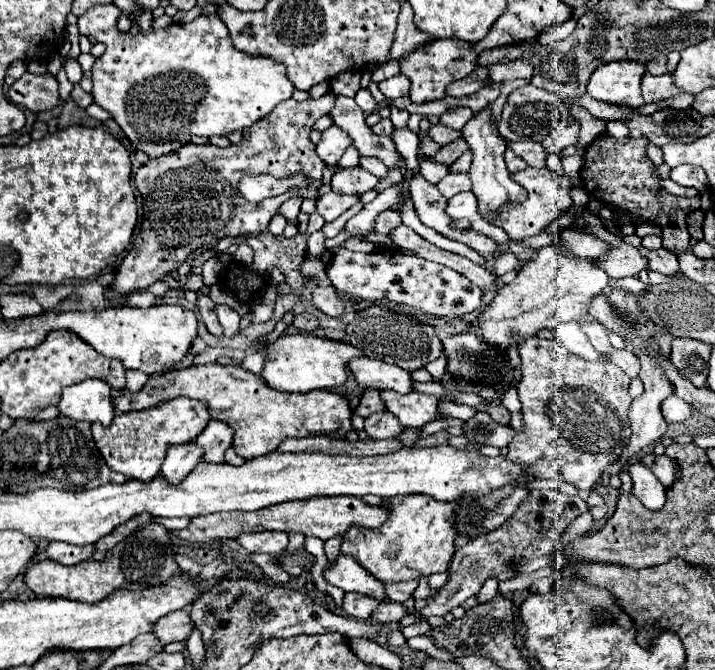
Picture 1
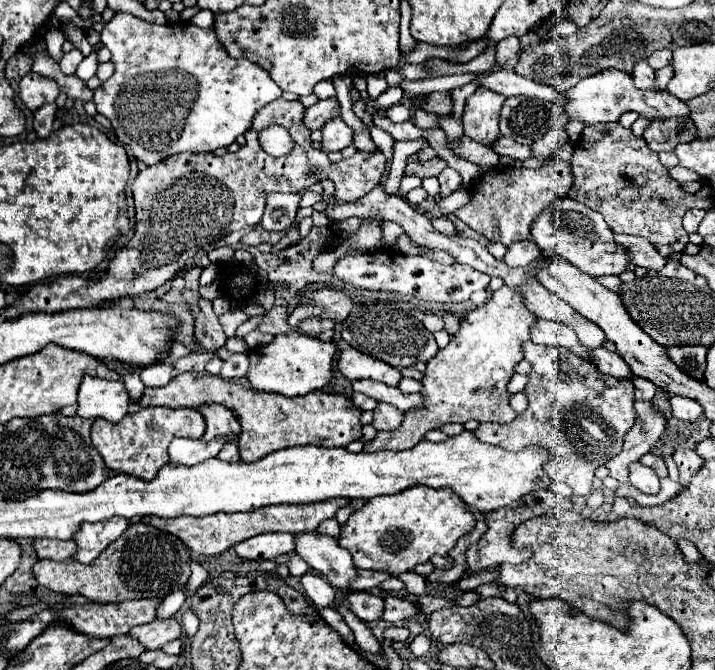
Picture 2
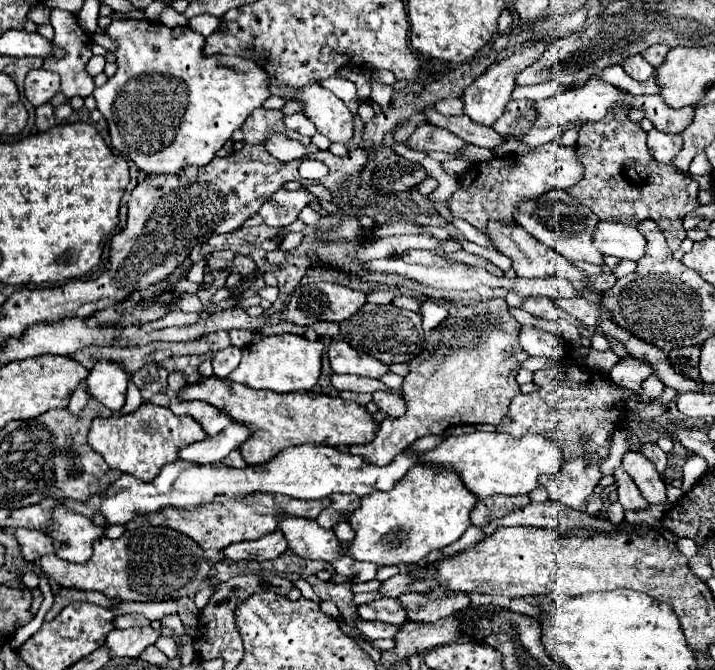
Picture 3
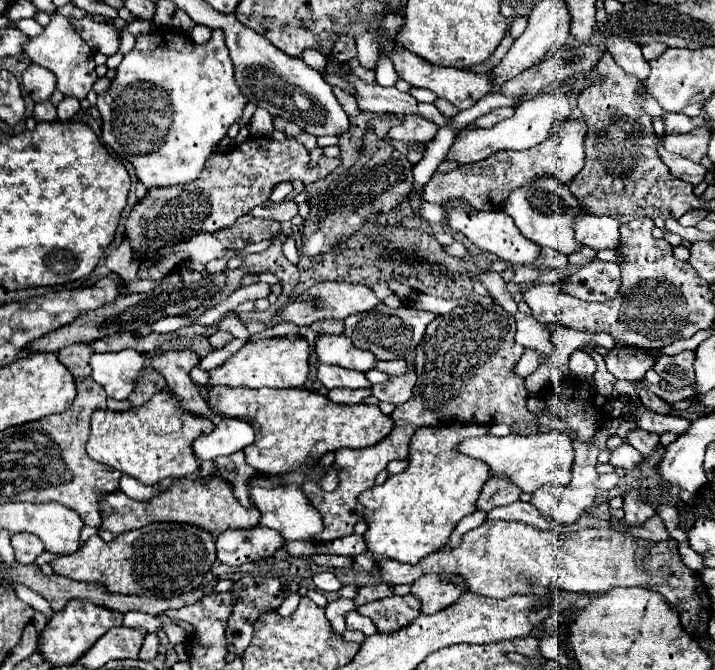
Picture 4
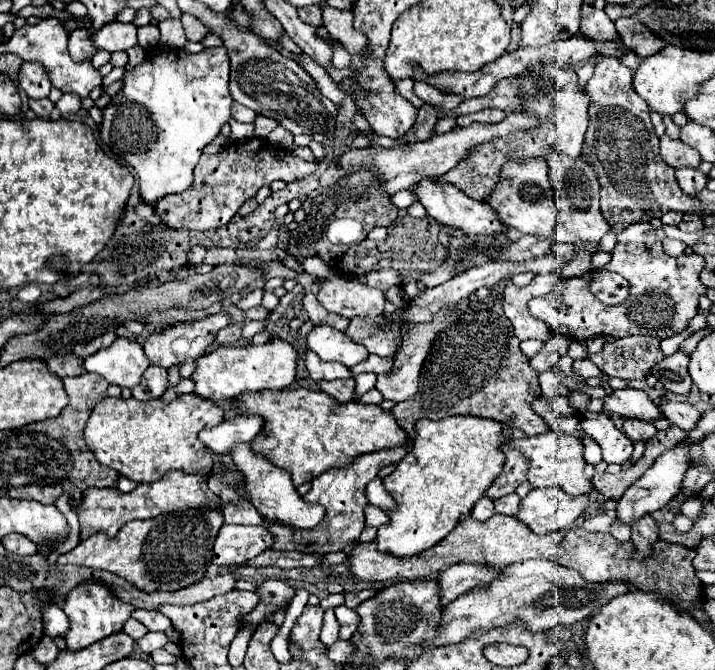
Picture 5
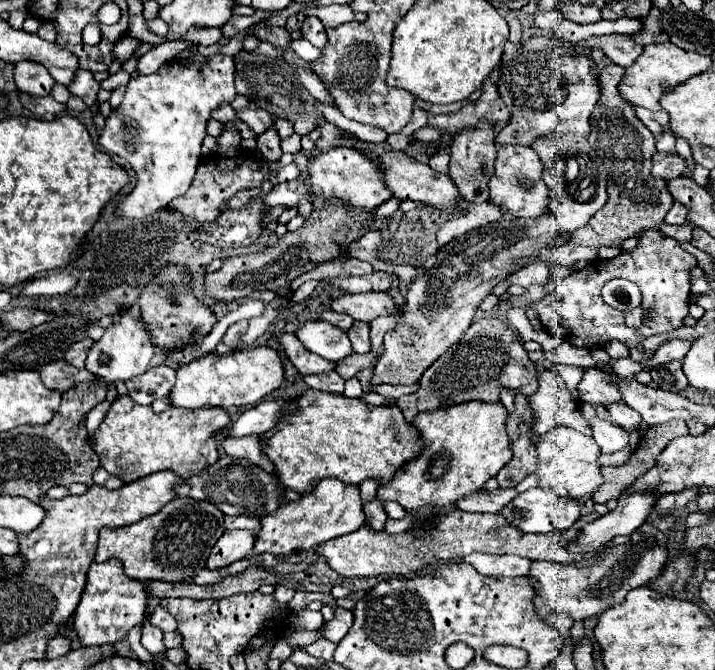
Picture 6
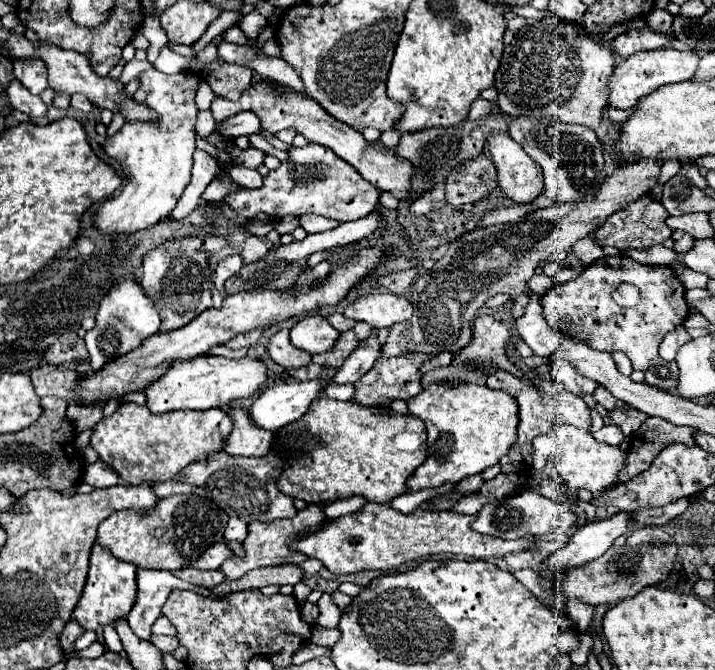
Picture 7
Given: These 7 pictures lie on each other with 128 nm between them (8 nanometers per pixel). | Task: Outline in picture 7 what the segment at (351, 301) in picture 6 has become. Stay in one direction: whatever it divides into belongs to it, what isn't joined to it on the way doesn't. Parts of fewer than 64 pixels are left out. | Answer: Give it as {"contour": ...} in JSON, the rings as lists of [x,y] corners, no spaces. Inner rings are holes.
{"contour":[[[392,292],[368,294],[348,304],[344,308],[344,316],[362,320],[372,328],[390,328],[392,324],[404,322],[412,316],[412,304],[408,298]]]}

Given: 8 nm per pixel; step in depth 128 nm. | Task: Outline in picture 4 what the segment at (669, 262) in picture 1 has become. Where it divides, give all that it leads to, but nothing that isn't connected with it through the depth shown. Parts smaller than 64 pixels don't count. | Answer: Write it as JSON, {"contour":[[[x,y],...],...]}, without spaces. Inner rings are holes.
{"contour":[[[584,214],[576,222],[576,238],[594,250],[620,248],[620,222],[614,218]]]}

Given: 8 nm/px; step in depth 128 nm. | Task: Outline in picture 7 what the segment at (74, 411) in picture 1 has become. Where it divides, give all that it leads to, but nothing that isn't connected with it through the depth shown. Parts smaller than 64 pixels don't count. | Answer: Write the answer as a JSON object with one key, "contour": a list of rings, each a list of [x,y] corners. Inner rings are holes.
{"contour":[[[124,278],[112,288],[100,302],[96,312],[96,326],[86,332],[86,348],[90,352],[90,366],[94,372],[102,370],[108,362],[136,350],[146,338],[156,334],[160,328],[160,316],[152,308],[152,302],[144,296],[140,284],[132,278]]]}

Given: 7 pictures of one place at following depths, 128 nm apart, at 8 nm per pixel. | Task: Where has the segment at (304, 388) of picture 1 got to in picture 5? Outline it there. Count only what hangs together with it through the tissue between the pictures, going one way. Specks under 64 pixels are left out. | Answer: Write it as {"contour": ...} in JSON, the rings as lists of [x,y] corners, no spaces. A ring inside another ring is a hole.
{"contour":[[[270,340],[266,344],[246,346],[222,346],[196,362],[196,372],[190,376],[196,382],[194,394],[208,400],[230,400],[246,392],[258,390],[284,390],[296,380],[298,352],[290,342]]]}

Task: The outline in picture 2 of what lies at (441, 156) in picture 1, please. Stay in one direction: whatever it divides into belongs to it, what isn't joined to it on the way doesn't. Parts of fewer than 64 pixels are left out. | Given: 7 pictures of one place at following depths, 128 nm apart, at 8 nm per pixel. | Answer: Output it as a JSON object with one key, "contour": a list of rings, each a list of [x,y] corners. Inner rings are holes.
{"contour":[[[436,156],[436,158],[426,160],[426,162],[412,162],[412,164],[408,164],[404,174],[416,174],[420,178],[428,178],[428,176],[438,176],[446,166],[448,166],[446,160]]]}

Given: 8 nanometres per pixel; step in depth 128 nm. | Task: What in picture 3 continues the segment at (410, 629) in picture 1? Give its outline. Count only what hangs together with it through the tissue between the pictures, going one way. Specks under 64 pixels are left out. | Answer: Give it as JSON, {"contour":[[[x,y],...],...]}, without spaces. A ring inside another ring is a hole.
{"contour":[[[358,620],[356,626],[358,626],[358,630],[362,630],[364,636],[368,636],[372,640],[392,638],[392,636],[396,636],[400,632],[400,626],[386,624],[386,622],[364,622],[364,620]]]}

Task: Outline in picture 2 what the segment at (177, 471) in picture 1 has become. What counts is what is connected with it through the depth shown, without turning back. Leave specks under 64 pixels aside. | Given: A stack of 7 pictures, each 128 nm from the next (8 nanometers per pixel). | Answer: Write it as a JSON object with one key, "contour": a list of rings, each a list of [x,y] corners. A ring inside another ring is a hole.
{"contour":[[[174,438],[172,444],[168,446],[168,458],[172,464],[182,464],[182,466],[194,466],[198,462],[204,462],[208,458],[216,458],[222,446],[228,440],[214,440],[214,442],[204,442],[204,440],[188,440],[188,438]]]}

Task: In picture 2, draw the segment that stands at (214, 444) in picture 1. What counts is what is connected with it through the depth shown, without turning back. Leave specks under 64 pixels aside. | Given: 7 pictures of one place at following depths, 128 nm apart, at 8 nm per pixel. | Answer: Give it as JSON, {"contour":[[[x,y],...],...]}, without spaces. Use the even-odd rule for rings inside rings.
{"contour":[[[210,404],[210,406],[202,406],[198,408],[206,420],[206,432],[202,436],[204,442],[216,440],[216,438],[238,438],[240,436],[240,422],[236,420],[236,416],[232,414],[232,410],[228,410],[226,406],[220,404]]]}

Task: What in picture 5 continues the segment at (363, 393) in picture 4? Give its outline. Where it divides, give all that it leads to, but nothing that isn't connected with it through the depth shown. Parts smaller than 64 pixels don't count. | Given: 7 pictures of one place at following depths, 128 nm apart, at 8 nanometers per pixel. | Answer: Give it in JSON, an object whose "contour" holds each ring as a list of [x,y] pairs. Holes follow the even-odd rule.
{"contour":[[[354,380],[318,382],[318,386],[322,388],[322,392],[330,394],[330,396],[336,398],[338,402],[350,402],[350,400],[354,400],[354,390],[356,390],[356,382],[354,382]]]}

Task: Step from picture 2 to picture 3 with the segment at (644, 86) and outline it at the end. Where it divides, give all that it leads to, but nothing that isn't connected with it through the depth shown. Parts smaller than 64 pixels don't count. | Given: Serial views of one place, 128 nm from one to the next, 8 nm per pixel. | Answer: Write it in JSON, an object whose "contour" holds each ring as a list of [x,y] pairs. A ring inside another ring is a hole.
{"contour":[[[632,56],[628,60],[624,60],[622,68],[626,70],[628,76],[632,76],[634,80],[648,80],[654,74],[654,68],[642,58],[642,56]]]}

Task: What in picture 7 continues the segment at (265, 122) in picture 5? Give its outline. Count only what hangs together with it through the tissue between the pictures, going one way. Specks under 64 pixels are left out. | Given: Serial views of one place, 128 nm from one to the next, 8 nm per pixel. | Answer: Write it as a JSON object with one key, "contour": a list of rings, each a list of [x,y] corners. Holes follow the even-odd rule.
{"contour":[[[238,112],[236,116],[228,118],[222,126],[216,126],[218,132],[230,136],[230,138],[238,138],[238,136],[250,136],[250,134],[256,134],[260,132],[262,124],[258,120],[256,114],[252,112]]]}

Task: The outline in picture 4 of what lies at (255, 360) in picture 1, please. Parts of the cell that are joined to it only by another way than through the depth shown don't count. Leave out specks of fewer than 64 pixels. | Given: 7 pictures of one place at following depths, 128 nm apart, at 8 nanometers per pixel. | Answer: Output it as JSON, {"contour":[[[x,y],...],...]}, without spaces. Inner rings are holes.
{"contour":[[[232,340],[232,342],[226,344],[224,348],[220,348],[220,350],[212,350],[212,352],[210,352],[202,362],[200,362],[200,366],[202,366],[204,370],[218,368],[218,366],[222,366],[228,358],[232,358],[232,354],[236,354],[240,346],[244,346],[242,340]]]}

